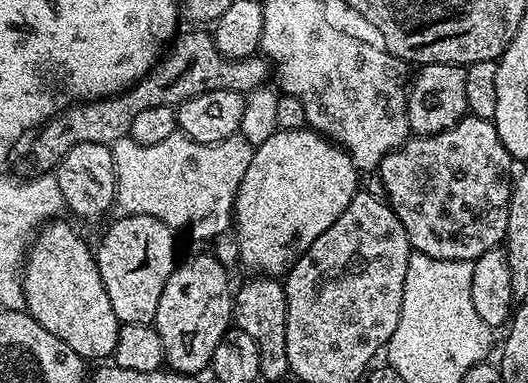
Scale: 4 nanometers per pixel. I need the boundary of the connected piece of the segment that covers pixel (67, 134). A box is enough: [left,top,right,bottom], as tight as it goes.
[30,31,272,174]

